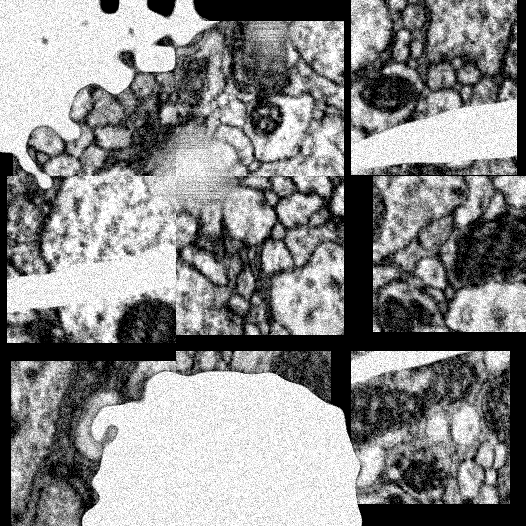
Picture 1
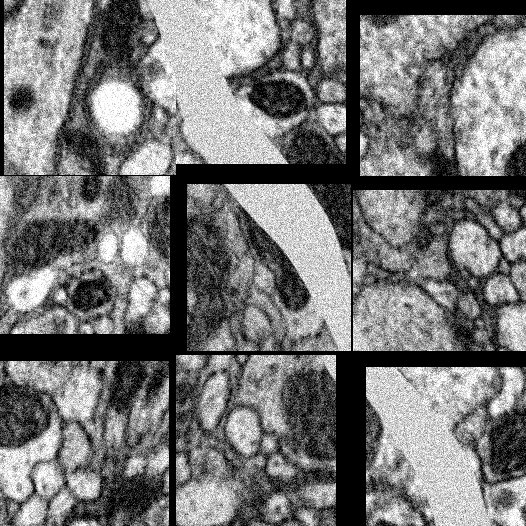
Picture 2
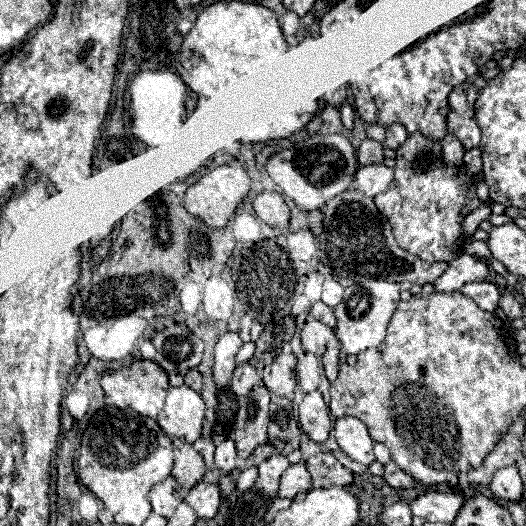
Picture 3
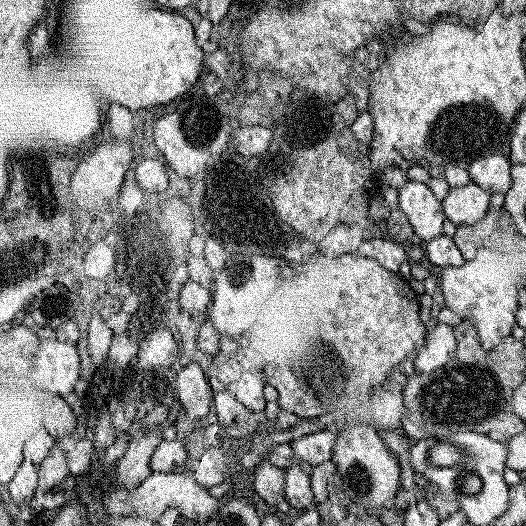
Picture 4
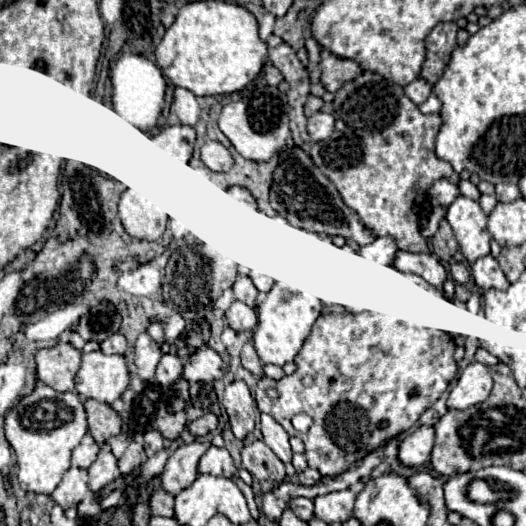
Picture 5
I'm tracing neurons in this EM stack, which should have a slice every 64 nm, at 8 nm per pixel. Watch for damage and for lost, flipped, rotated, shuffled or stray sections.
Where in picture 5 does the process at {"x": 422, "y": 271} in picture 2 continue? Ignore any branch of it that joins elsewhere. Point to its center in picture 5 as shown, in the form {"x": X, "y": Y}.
{"x": 377, "y": 256}

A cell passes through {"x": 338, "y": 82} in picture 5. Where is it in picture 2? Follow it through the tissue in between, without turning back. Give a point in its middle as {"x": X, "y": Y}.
{"x": 374, "y": 114}

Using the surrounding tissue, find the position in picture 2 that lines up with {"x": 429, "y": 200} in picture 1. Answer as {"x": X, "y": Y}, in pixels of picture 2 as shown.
{"x": 463, "y": 396}

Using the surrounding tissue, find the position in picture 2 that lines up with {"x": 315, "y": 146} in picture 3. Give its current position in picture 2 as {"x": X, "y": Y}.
{"x": 275, "y": 82}

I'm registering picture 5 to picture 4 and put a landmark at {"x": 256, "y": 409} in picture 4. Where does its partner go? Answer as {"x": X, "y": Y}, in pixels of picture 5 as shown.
{"x": 283, "y": 458}

